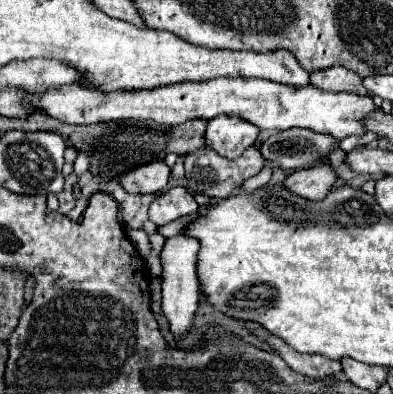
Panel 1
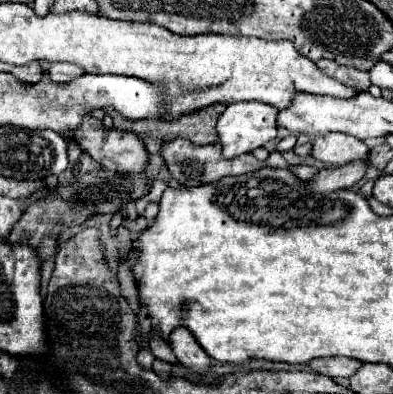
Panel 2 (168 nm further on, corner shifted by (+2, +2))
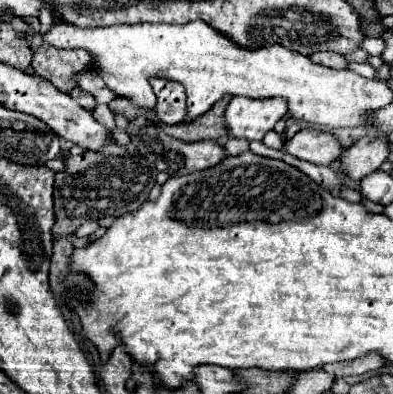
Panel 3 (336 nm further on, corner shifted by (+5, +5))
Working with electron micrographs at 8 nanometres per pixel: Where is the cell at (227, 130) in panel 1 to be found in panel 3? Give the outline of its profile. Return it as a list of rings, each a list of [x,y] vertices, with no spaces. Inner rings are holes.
[[[232,97],[224,111],[228,135],[246,141],[262,141],[268,131],[284,117],[284,99],[248,99]]]

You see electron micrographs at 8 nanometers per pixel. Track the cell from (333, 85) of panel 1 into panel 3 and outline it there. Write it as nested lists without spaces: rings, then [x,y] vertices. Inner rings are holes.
[[[312,53],[310,59],[318,65],[324,65],[324,67],[330,67],[330,69],[348,69],[348,61],[344,59],[344,55],[338,55],[338,53]]]

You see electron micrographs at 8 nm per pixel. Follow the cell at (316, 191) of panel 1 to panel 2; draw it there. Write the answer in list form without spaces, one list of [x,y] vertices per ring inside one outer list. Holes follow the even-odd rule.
[[[357,160],[357,162],[337,166],[337,168],[319,170],[315,180],[309,182],[309,188],[315,190],[315,192],[321,192],[321,194],[351,188],[353,184],[363,180],[363,176],[367,172],[367,166],[369,166],[367,160]]]

